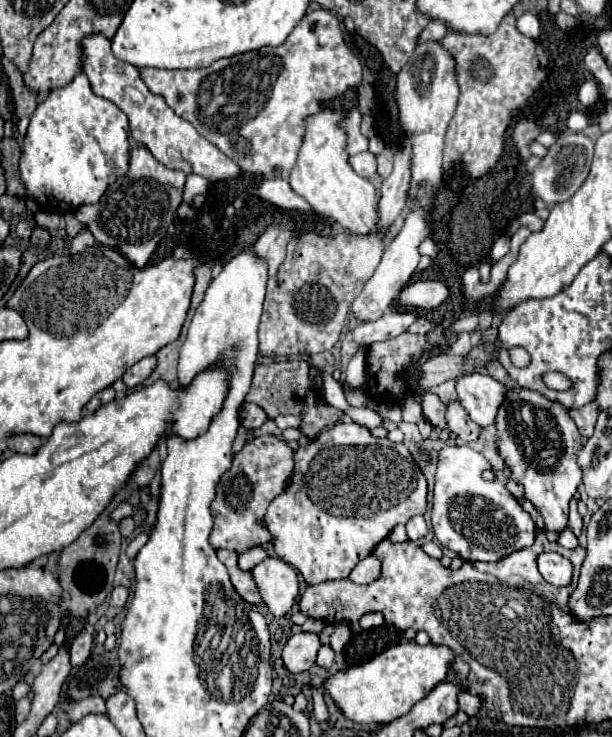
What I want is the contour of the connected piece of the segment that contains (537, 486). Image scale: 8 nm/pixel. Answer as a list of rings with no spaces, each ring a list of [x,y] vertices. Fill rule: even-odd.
[[[510,389],[506,391],[504,403],[500,405],[500,411],[496,415],[496,435],[498,435],[498,455],[502,457],[506,469],[510,471],[510,481],[516,481],[524,489],[524,497],[534,503],[534,507],[544,517],[544,531],[562,531],[566,529],[568,521],[568,505],[572,495],[576,493],[576,487],[582,483],[582,469],[576,463],[578,451],[582,449],[582,435],[578,433],[576,423],[572,423],[572,417],[568,415],[568,409],[556,401],[546,399],[544,395],[532,391],[532,389]],[[508,403],[532,403],[532,407],[544,407],[544,411],[552,411],[556,415],[556,423],[560,423],[560,435],[564,435],[564,455],[560,455],[560,467],[552,467],[552,471],[536,471],[528,459],[524,459],[524,451],[520,451],[520,443],[512,439],[512,427],[508,427]]]

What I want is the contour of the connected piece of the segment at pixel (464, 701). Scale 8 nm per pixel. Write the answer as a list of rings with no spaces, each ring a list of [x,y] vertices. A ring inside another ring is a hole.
[[[460,691],[460,699],[458,699],[458,707],[466,713],[466,715],[470,715],[470,717],[474,717],[476,713],[478,713],[478,709],[480,709],[480,699],[476,697],[476,695],[472,695],[472,693],[468,693],[468,691]]]

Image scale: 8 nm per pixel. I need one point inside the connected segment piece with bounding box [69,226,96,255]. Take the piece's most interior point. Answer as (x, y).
(84, 240)

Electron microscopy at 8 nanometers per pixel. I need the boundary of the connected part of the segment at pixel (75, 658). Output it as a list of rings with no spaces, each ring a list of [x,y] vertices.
[[[80,631],[80,633],[74,637],[72,645],[70,645],[70,661],[72,661],[72,665],[82,665],[82,663],[88,659],[92,647],[94,647],[94,637],[92,637],[92,633]]]

